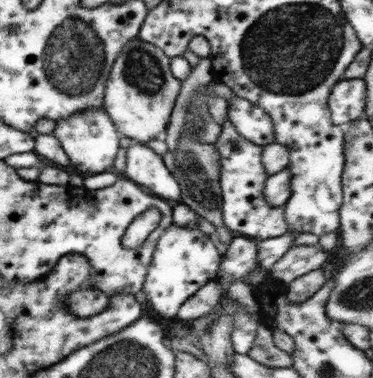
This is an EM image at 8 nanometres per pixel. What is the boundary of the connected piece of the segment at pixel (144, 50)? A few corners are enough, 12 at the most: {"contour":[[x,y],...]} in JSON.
{"contour":[[135,36],[106,80],[103,109],[145,144],[166,133],[182,83]]}

